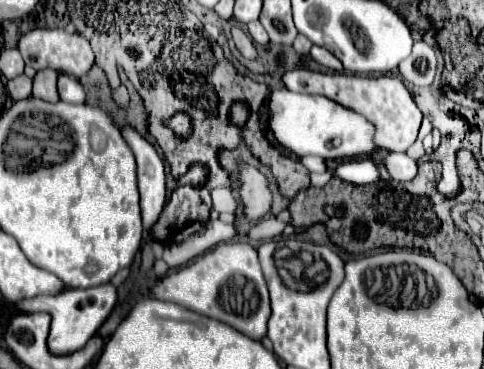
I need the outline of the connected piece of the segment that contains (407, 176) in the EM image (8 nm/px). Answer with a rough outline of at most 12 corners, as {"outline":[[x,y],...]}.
{"outline":[[390,153],[386,169],[396,181],[412,181],[418,163],[406,153]]}

